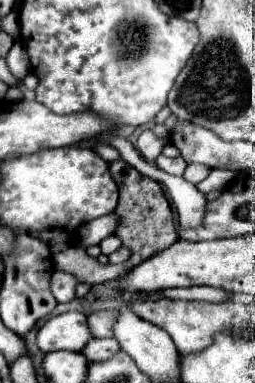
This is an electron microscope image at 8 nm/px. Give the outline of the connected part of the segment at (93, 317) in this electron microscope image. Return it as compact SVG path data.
M94 312L88 316L90 334L96 338L110 338L112 336L112 322L114 312Z

